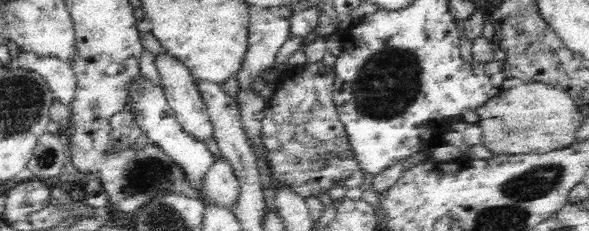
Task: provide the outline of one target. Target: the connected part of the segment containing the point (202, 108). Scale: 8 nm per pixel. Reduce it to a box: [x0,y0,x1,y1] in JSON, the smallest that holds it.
[154,52,213,142]

